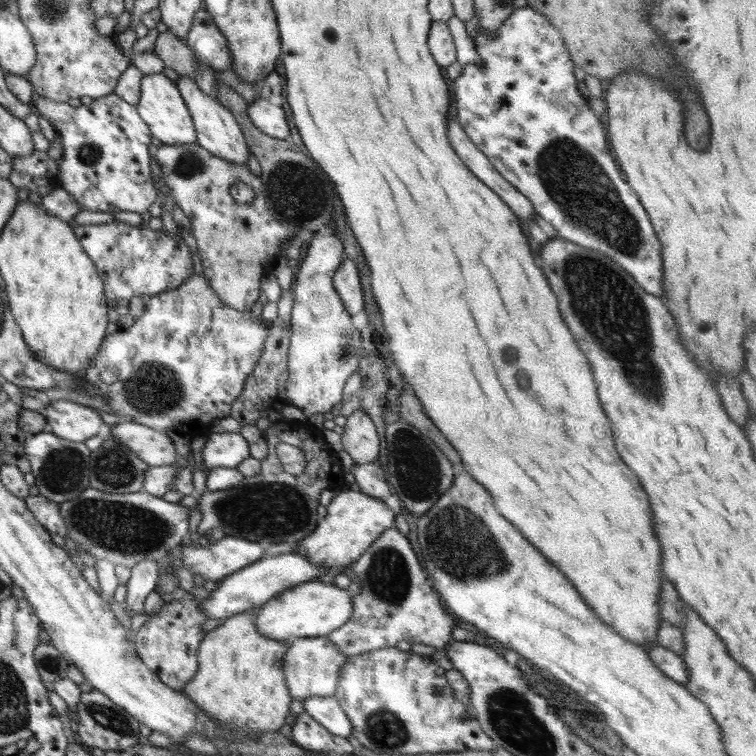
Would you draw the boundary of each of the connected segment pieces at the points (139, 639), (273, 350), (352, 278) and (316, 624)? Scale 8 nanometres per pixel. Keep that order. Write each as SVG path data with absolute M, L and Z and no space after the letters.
M173 600L164 604L159 613L149 616L144 626L133 635L136 653L142 663L158 675L158 678L174 690L182 691L184 685L198 674L198 647L204 640L201 626L208 622L202 613L200 602L195 600Z
M280 317L272 319L269 326L269 337L264 343L264 350L254 367L254 370L245 380L242 393L231 404L229 416L238 420L241 425L254 425L257 416L266 418L271 411L280 413L284 406L290 406L286 397L286 383L288 380L287 352L290 344L291 321L283 321Z
M344 258L334 273L333 285L348 314L354 316L364 308L360 275L354 261Z
M308 581L286 590L262 605L256 616L256 627L264 637L276 641L291 641L294 638L327 636L341 628L354 614L350 590L342 590L334 583Z

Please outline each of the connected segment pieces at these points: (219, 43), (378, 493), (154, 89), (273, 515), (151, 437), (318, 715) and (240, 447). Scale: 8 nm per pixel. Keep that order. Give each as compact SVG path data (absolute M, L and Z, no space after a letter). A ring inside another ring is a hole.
M200 9L194 15L186 43L197 58L214 70L231 68L231 50L228 48L226 37L207 10Z
M379 462L356 463L353 474L364 494L381 500L386 500L391 495L391 487L385 477L386 469Z
M164 73L143 75L141 80L141 97L136 104L140 119L146 122L152 137L166 145L197 143L196 132L185 100L177 84Z
M282 419L272 423L264 433L269 453L261 460L258 476L244 478L240 485L226 490L207 491L194 500L194 507L202 515L198 531L205 539L211 528L218 528L225 536L258 542L266 548L272 543L299 542L319 523L316 508L320 492L324 488L333 488L332 480L342 484L344 470L337 453L328 447L321 431L304 423ZM280 443L297 446L305 454L307 463L302 474L291 475L283 469L282 462L275 457L276 446Z
M124 421L112 428L106 428L105 431L111 433L115 440L127 446L135 456L150 467L173 464L178 457L172 439L166 433L136 421Z
M308 697L302 699L304 712L319 722L332 735L348 738L352 723L336 697Z
M210 431L208 441L202 449L202 456L209 472L216 467L235 468L249 457L249 446L239 432Z

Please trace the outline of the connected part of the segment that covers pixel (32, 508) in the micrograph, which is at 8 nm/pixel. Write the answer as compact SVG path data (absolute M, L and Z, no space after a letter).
M28 495L25 498L28 510L34 515L34 518L44 527L48 532L60 534L64 538L67 536L68 529L61 517L59 511L59 503L52 502L42 495Z

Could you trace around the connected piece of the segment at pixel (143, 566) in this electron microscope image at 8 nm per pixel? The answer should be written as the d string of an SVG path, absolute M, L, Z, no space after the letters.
M143 560L131 568L131 577L124 584L124 604L128 615L144 612L148 594L157 590L160 564L156 560Z

